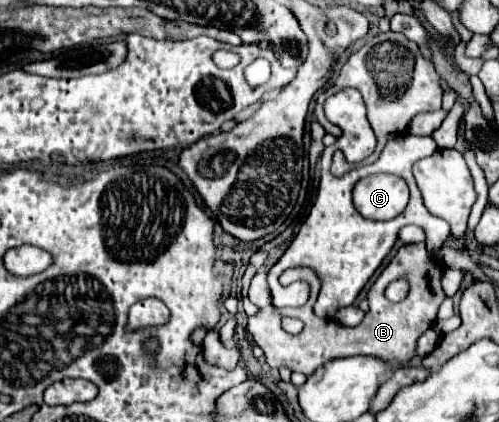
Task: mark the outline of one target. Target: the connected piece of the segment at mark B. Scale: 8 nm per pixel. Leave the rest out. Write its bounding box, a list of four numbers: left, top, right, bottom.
[247,244,445,376]

